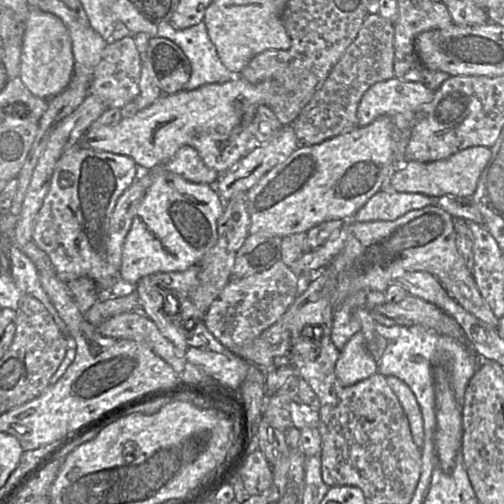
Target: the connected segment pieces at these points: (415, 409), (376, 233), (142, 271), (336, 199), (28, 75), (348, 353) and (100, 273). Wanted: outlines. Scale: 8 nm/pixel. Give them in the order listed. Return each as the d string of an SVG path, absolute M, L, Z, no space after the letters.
M386 376L386 381L404 410L414 443L418 448L422 449L424 444L424 424L414 393L405 382L395 376Z
M436 205L412 210L393 221L350 221L348 239L342 251L319 271L326 271L334 293L330 296L334 311L350 294L362 291L385 292L394 279L406 272L428 272L466 311L496 328L498 319L477 288L456 245L454 217Z
M159 172L124 239L119 278L136 285L145 276L181 272L197 264L217 242L217 221L224 208L224 201L210 185L190 182L172 172Z
M383 115L367 126L358 126L319 144L297 148L247 191L249 234L270 234L284 238L296 233L306 233L326 221L351 220L376 192L383 189L386 181L397 169L394 163L396 128L393 117Z
M29 7L20 58L20 78L23 84L34 96L51 99L67 88L73 72L72 42L65 24L54 14Z
M361 331L355 333L340 351L335 374L341 384L350 386L378 372L378 363L366 347Z
M78 144L65 151L56 162L49 190L33 224L32 241L49 256L60 280L69 283L79 277L88 277L98 288L98 281L105 277L107 234L112 212L119 196L138 174L139 168L130 157Z

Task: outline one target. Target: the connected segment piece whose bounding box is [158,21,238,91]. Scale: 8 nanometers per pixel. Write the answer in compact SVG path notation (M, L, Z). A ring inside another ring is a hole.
M203 21L185 29L177 29L170 22L162 23L158 25L158 36L174 42L189 59L192 72L184 90L195 90L210 83L225 83L238 76L221 62Z

